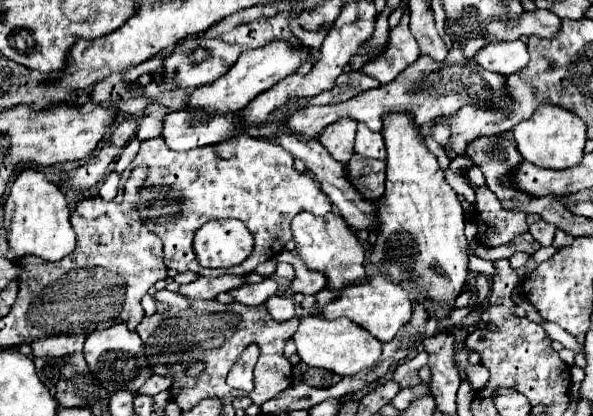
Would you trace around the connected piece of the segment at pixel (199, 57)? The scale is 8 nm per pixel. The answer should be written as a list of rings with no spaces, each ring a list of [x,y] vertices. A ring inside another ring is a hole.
[[[206,35],[190,37],[168,53],[168,57],[164,59],[164,65],[160,69],[160,75],[174,75],[174,79],[178,79],[178,87],[182,87],[182,89],[208,85],[208,83],[214,83],[216,79],[220,79],[222,75],[226,75],[230,71],[230,67],[236,63],[236,59],[240,57],[240,53],[242,51],[238,45],[224,43],[222,39],[212,39]]]

